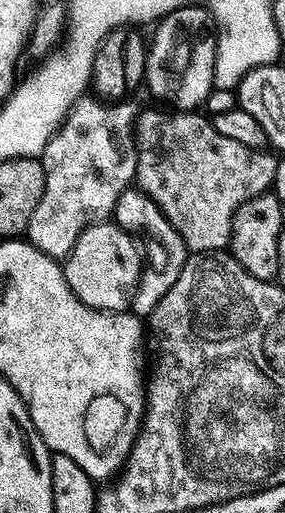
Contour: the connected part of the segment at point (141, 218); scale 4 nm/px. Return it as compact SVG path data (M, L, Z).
M129 188L121 192L115 205L113 221L122 230L132 236L138 236L145 243L145 269L139 275L139 287L135 289L130 309L140 316L149 315L153 308L157 308L157 304L161 304L161 296L165 296L165 292L169 292L169 288L177 284L181 268L185 268L189 257L187 245L185 240L181 240L177 228L169 224L165 212L161 212L159 205L144 190L138 188Z

